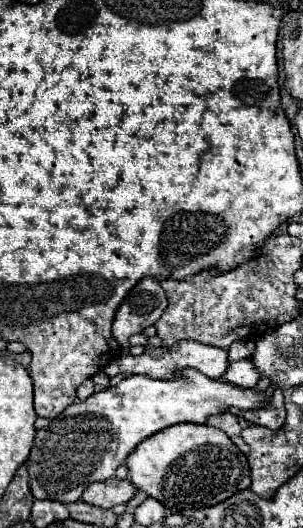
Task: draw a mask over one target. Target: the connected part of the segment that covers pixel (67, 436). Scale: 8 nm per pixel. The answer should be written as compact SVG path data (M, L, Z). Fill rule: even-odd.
M185 370L185 378L155 380L149 376L127 376L117 386L91 394L85 402L67 406L49 426L37 430L27 460L31 492L35 498L77 502L91 482L111 478L129 452L147 436L179 424L205 424L207 416L221 414L231 406L255 410L263 402L263 392L243 390L221 380L211 380L197 370Z

